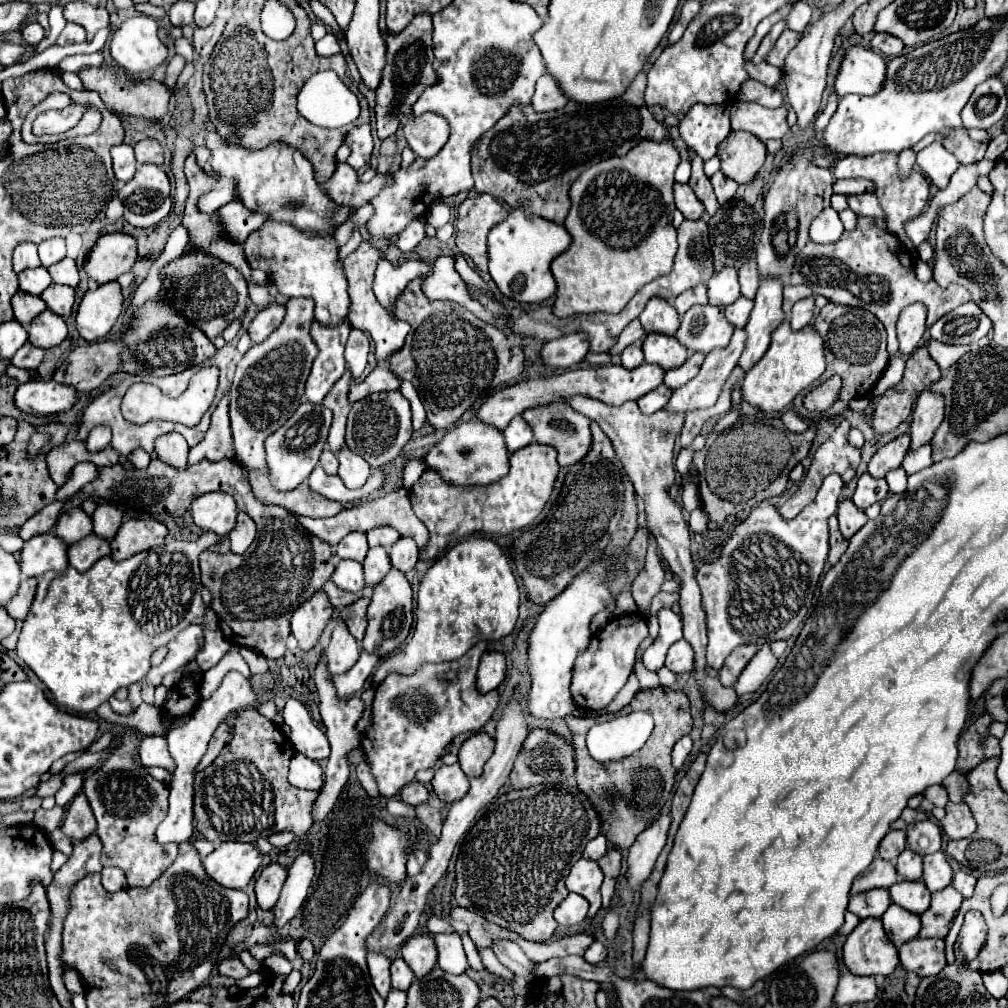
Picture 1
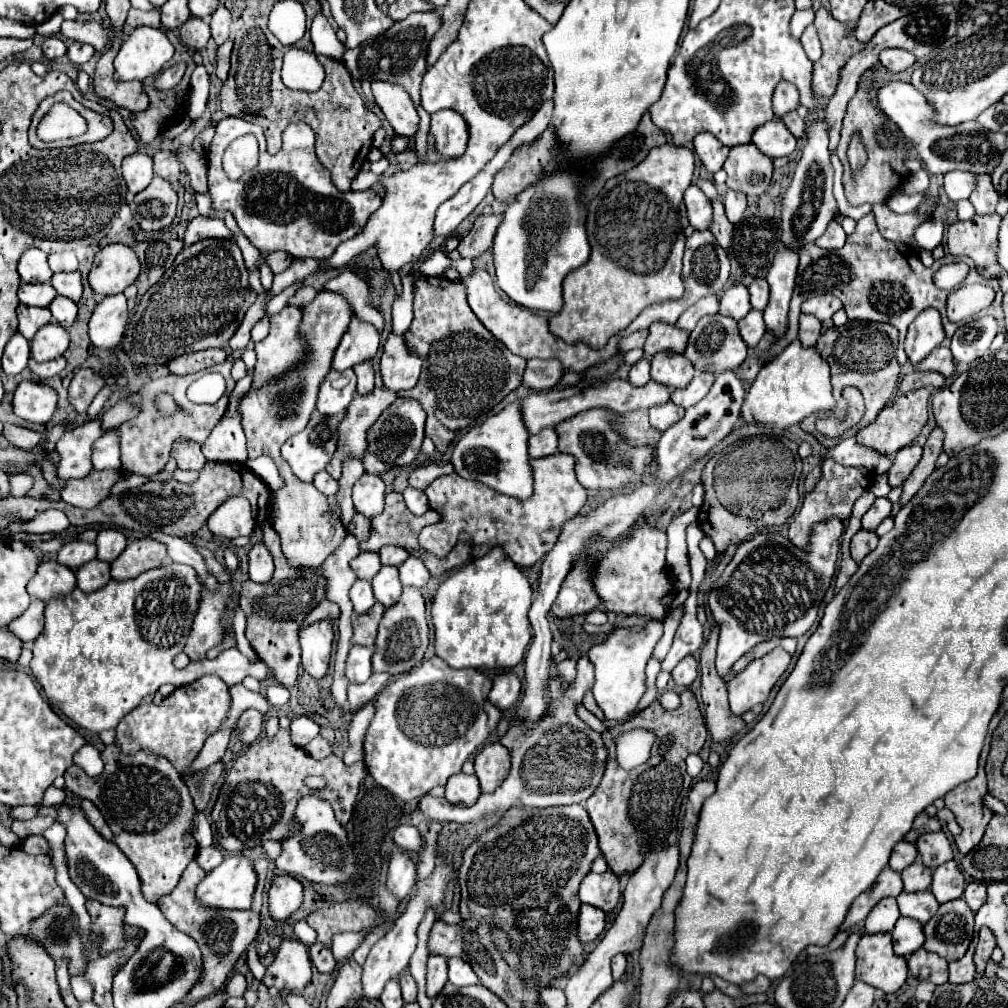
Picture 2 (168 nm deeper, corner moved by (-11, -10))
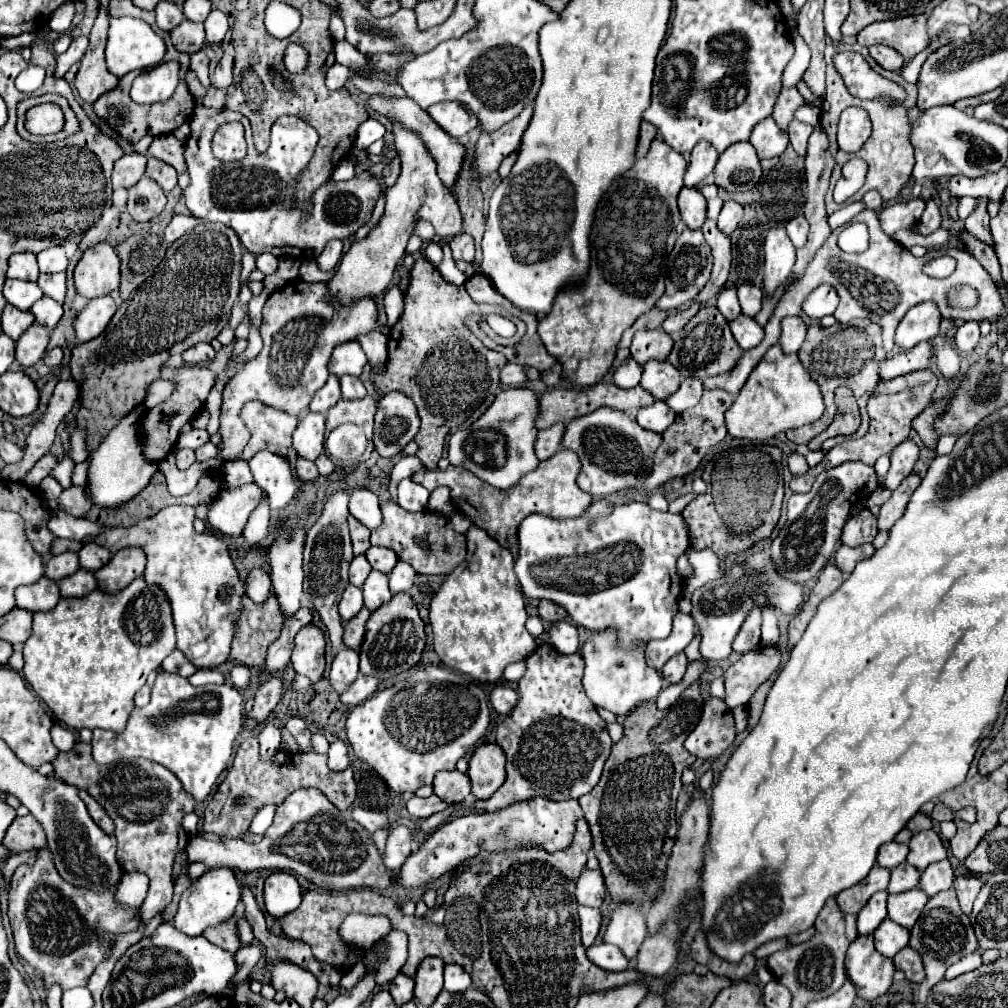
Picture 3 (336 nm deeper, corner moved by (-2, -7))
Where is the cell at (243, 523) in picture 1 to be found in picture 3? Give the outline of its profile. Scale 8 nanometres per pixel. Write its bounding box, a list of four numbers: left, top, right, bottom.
[246,570,272,604]

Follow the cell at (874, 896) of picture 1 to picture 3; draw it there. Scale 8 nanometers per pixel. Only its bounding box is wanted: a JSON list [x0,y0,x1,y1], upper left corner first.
[858,892,888,934]

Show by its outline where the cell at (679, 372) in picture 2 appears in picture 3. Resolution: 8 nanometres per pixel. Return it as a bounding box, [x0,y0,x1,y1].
[640,360,680,400]

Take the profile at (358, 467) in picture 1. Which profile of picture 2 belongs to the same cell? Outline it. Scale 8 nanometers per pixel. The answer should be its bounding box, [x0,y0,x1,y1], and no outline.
[353,473,385,517]

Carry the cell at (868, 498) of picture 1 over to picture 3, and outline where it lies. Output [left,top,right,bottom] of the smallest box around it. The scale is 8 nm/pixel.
[840,508,878,548]

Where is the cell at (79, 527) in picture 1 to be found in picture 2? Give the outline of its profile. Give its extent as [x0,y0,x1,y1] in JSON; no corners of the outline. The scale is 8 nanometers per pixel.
[57,541,97,569]

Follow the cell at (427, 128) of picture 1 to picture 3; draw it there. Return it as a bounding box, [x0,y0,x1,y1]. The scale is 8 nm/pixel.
[428,102,478,138]

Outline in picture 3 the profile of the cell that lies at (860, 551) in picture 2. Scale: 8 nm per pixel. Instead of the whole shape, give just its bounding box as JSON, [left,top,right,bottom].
[834,544,874,574]

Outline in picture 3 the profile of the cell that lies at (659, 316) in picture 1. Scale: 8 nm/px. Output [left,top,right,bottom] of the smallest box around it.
[632,330,672,364]

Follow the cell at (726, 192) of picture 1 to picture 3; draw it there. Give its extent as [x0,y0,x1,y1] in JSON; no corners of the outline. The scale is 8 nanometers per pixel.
[718,200,742,236]

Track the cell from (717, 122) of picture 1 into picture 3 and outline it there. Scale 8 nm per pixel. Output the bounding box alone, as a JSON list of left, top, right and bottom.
[684,140,718,188]

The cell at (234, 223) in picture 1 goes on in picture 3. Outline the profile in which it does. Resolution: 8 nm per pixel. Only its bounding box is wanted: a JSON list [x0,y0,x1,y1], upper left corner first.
[164,214,198,242]

